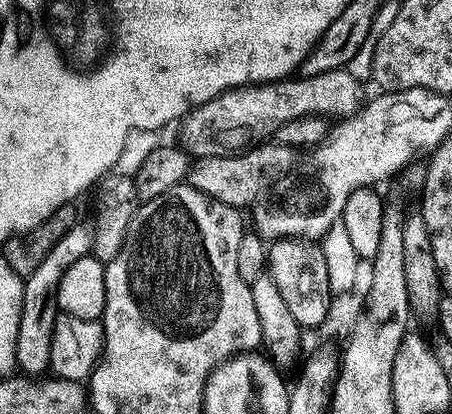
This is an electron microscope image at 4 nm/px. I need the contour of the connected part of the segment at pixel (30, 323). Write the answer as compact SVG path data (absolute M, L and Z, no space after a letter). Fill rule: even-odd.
M78 223L71 226L67 235L63 235L63 239L59 239L59 243L55 243L55 247L47 251L47 259L43 259L43 263L39 263L39 267L35 267L35 271L31 271L31 275L24 278L23 307L17 336L17 363L24 374L41 375L49 369L51 335L55 327L55 319L59 315L57 307L59 279L63 279L63 271L67 271L71 263L90 256L93 245L92 230L86 224L83 225Z

